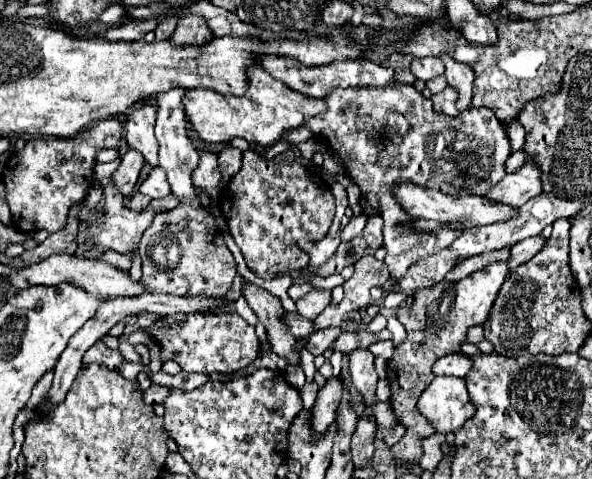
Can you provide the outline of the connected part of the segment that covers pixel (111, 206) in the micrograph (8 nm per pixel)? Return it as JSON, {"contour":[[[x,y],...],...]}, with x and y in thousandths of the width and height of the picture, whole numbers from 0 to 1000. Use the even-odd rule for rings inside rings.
{"contour":[[[188,374],[188,382],[181,382],[181,386],[174,390],[174,407],[177,407],[177,432],[174,432],[167,457],[150,474],[150,495],[154,495],[157,507],[164,507],[164,511],[171,511],[171,516],[181,516],[181,520],[191,520],[191,524],[204,530],[231,522],[242,484],[248,478],[248,470],[255,470],[265,441],[282,441],[282,436],[292,436],[296,428],[302,428],[302,415],[296,415],[292,407],[282,407],[279,415],[272,415],[272,424],[258,420],[258,424],[255,424],[245,441],[238,441],[238,445],[218,441],[218,436],[211,432],[208,407],[204,407],[204,399],[194,390],[194,378],[191,378],[191,374]]]}

